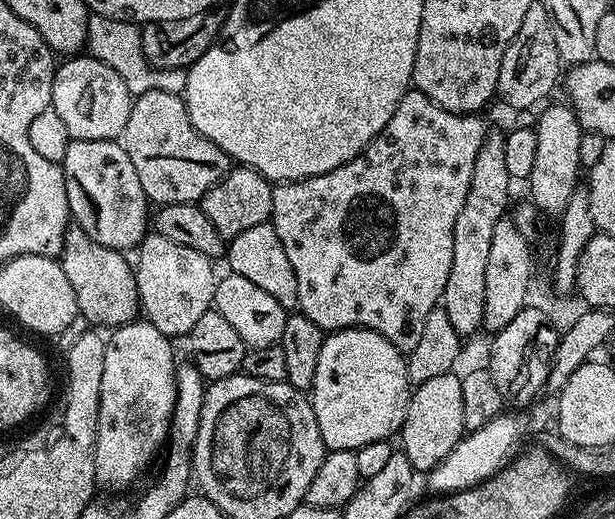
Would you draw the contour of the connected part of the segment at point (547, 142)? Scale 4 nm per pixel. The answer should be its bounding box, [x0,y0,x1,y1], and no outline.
[528,103,584,218]

